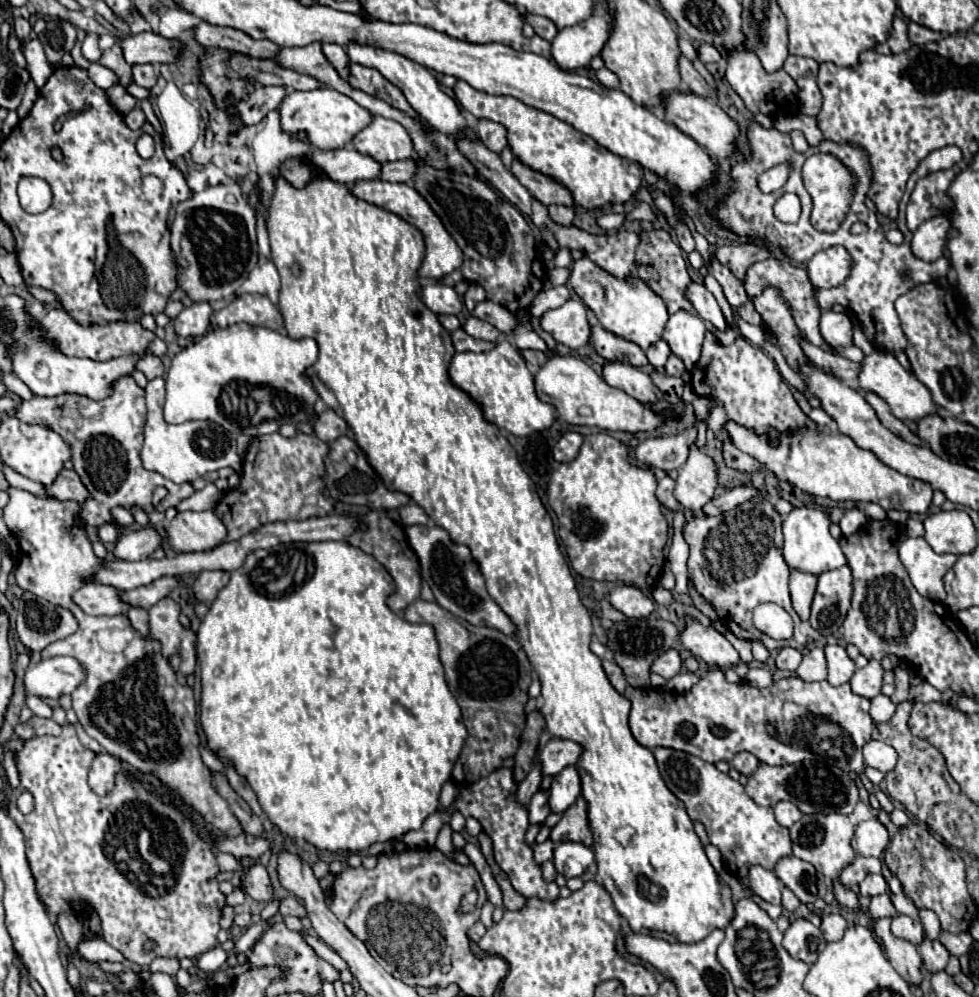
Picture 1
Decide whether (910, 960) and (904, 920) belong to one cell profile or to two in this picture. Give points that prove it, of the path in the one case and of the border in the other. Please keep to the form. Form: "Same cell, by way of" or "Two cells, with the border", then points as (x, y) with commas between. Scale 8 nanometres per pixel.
Two cells, with the border (891, 918), (891, 934), (894, 935), (894, 937), (897, 937), (898, 939), (911, 941), (912, 943), (915, 943), (918, 946)

